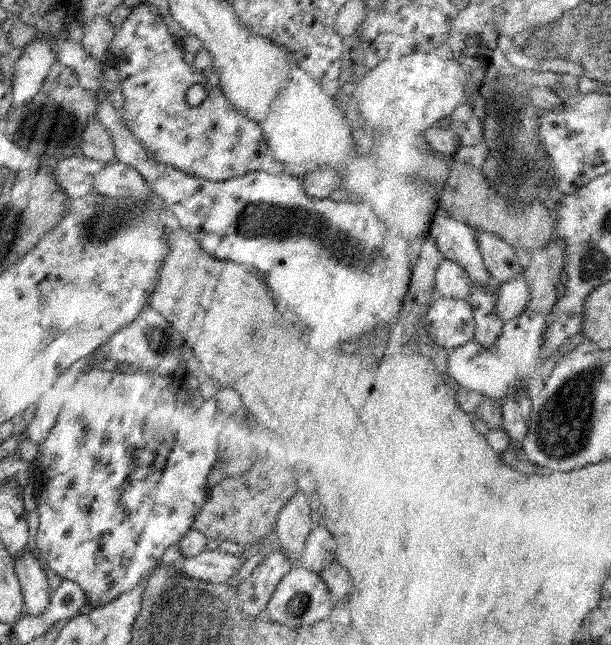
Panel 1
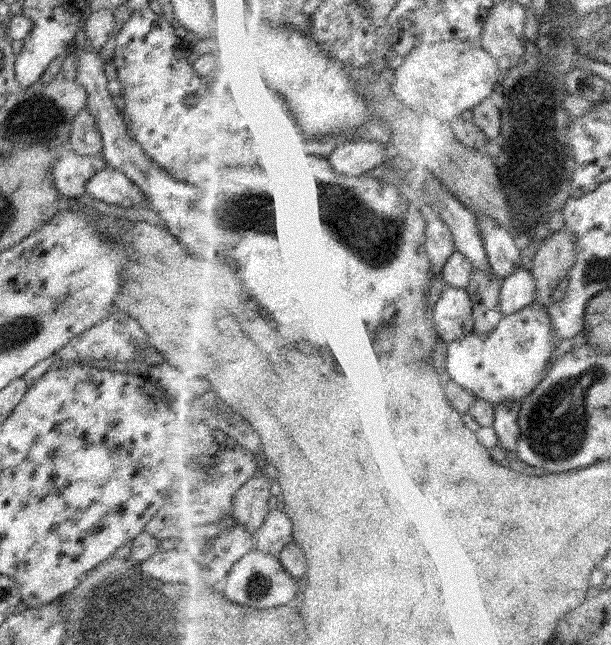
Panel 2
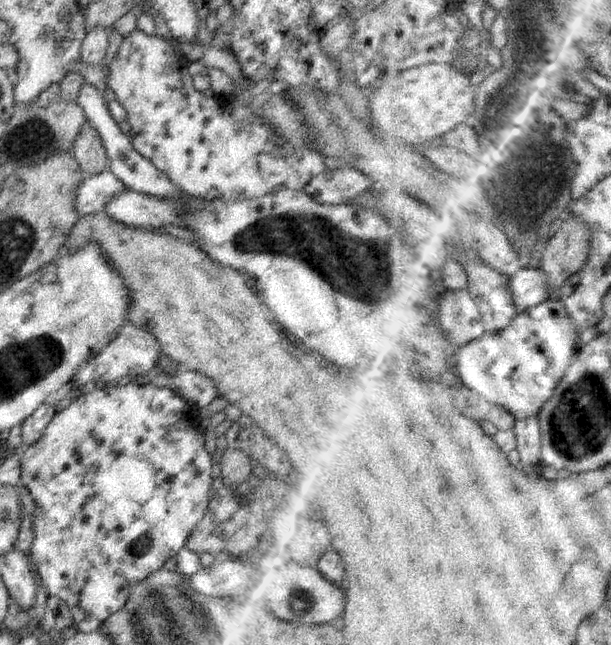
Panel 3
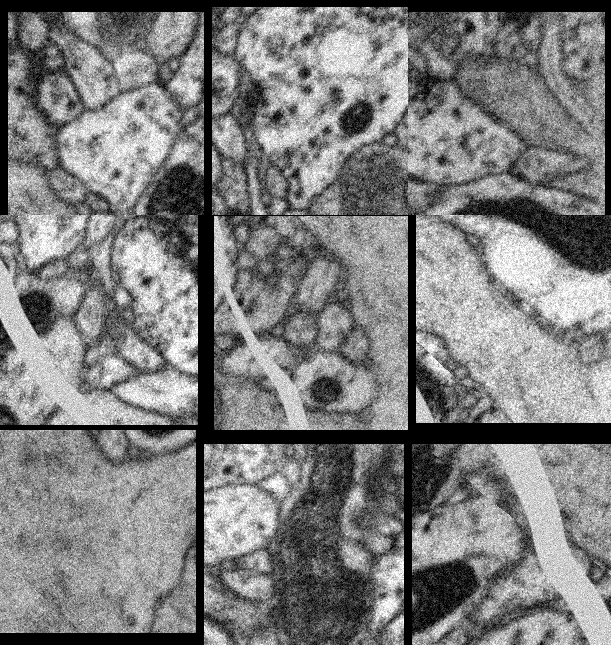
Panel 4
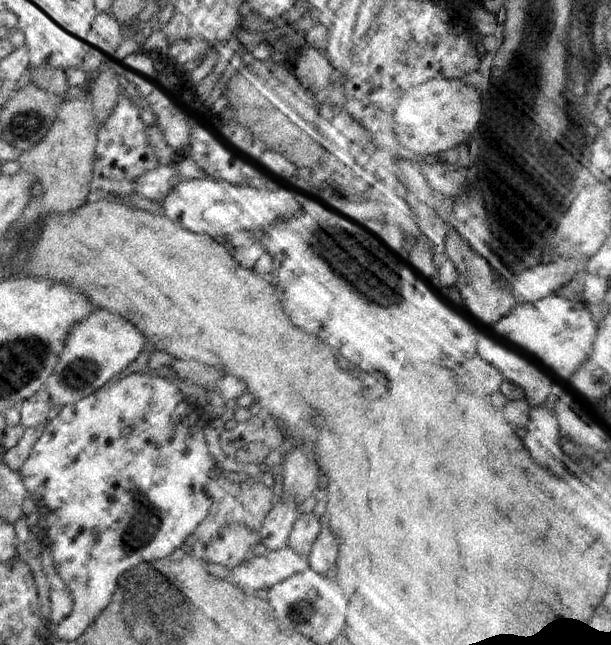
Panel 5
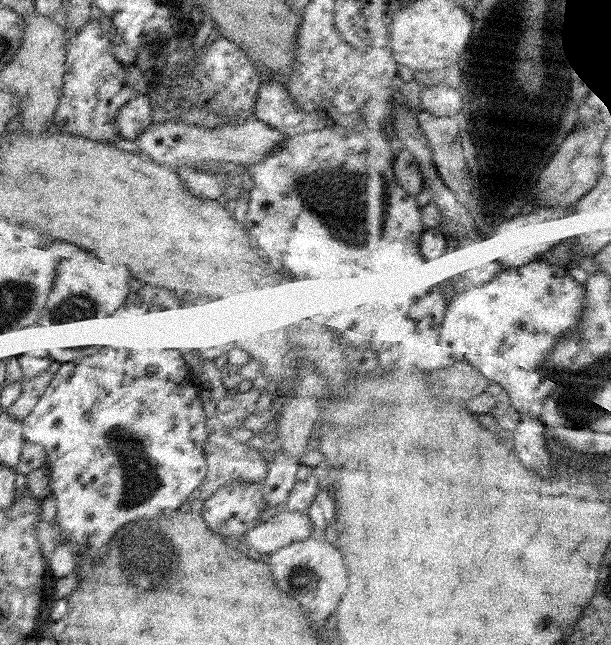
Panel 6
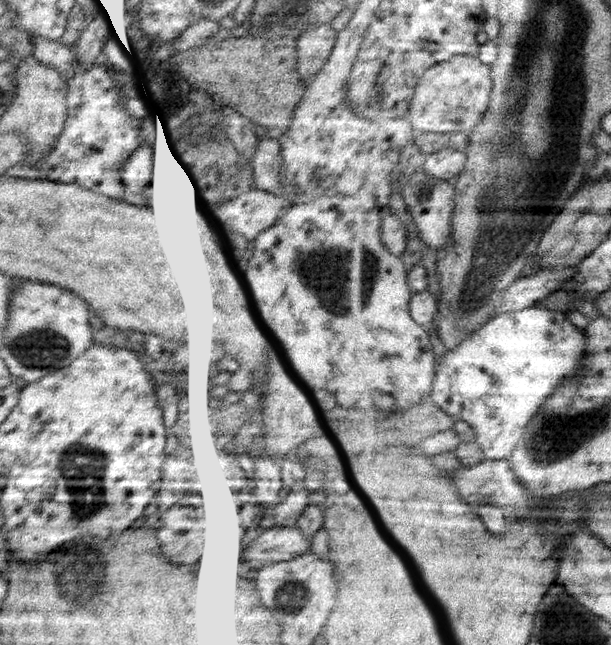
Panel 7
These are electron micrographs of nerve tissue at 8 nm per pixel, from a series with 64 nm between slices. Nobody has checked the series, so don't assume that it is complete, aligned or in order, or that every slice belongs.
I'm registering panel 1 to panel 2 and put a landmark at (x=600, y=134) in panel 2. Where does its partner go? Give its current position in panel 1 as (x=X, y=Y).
(x=583, y=132)

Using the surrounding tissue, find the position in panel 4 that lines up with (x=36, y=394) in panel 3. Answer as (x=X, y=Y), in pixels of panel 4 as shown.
(x=451, y=620)

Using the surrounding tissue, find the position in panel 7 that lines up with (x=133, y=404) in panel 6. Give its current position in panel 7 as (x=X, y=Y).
(x=98, y=419)

